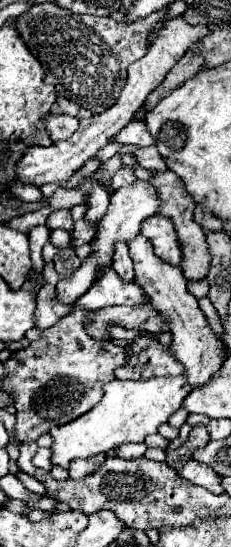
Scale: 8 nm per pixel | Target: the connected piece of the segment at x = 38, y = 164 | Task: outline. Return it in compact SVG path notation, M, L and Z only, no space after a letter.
M183 16L171 18L165 22L165 26L159 30L159 34L151 40L149 44L149 52L139 58L137 62L133 62L127 72L127 84L119 96L119 100L103 114L81 120L79 130L75 132L75 136L71 136L71 140L65 142L55 142L49 148L41 148L41 146L31 146L27 148L25 156L21 158L21 162L17 164L17 174L21 178L23 184L37 184L43 186L47 182L67 182L75 170L79 170L91 156L95 156L95 152L99 148L103 148L119 130L123 130L135 116L135 112L143 106L143 102L147 100L147 96L159 88L159 84L165 80L167 72L183 58L183 54L197 44L199 40L203 40L205 36L209 36L209 28L207 26L191 26L183 20Z

